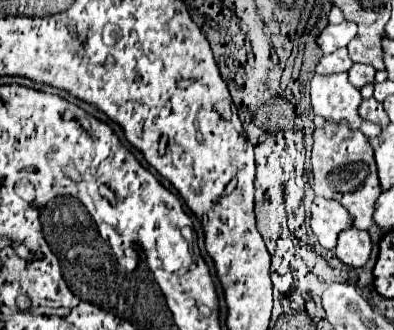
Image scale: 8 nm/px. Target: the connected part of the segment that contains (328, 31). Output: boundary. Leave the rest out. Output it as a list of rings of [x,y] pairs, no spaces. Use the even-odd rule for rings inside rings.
[[[343,21],[339,25],[327,25],[321,31],[317,43],[323,49],[323,53],[335,53],[337,49],[347,47],[349,41],[355,37],[355,33],[357,33],[357,25],[349,21]]]

